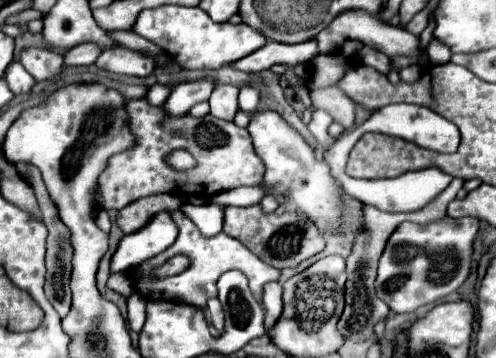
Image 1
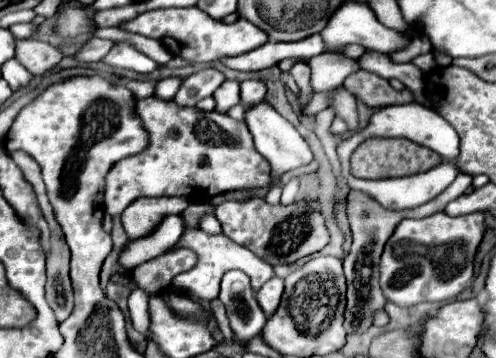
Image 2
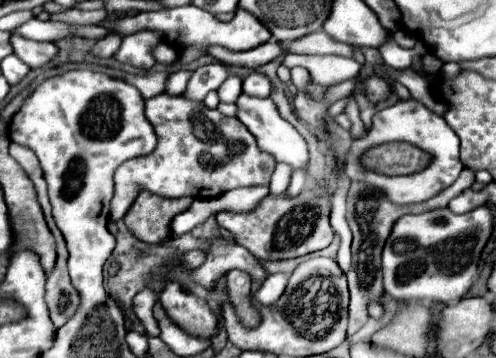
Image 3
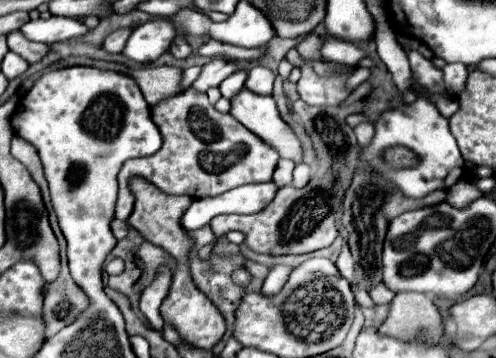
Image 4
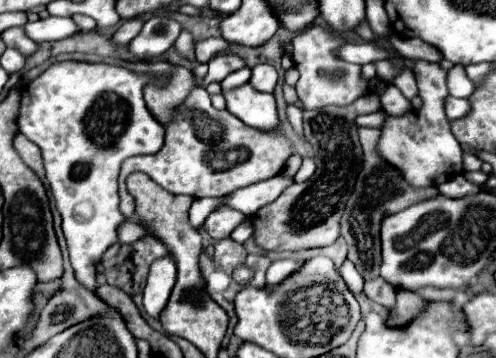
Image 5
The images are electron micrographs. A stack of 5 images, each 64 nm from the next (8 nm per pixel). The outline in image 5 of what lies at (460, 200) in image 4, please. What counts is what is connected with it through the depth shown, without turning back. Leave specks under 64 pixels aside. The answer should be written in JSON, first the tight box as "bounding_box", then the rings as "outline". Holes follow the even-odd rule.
{"bounding_box":[438,176,480,198],"outline":[[[456,176],[450,182],[444,182],[438,186],[440,194],[448,196],[448,198],[464,198],[464,196],[472,196],[476,194],[480,188],[472,182],[468,182],[464,176]]]}

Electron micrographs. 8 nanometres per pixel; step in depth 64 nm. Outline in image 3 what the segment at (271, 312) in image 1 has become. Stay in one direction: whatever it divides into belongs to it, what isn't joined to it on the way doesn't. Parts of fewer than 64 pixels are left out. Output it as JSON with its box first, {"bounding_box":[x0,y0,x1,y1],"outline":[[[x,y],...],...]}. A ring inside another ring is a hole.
{"bounding_box":[254,274,286,306],"outline":[[[270,274],[264,284],[260,286],[260,290],[254,294],[254,298],[262,304],[262,306],[272,306],[284,292],[286,288],[286,274]]]}

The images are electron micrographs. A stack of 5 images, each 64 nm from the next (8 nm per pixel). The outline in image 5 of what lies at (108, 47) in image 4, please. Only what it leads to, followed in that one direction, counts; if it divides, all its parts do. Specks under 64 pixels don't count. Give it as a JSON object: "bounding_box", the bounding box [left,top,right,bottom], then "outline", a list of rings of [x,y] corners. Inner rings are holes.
{"bounding_box":[112,20,142,46],"outline":[[[128,20],[128,22],[124,22],[114,34],[112,34],[112,42],[116,44],[116,46],[126,46],[138,32],[140,32],[140,28],[142,28],[142,20]]]}

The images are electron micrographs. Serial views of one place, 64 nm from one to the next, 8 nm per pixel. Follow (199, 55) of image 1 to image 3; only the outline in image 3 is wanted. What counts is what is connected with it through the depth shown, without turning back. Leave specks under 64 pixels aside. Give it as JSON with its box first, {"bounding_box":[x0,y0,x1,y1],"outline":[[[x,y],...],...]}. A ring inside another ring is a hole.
{"bounding_box":[108,4,270,56],"outline":[[[192,4],[182,6],[182,8],[164,8],[156,12],[140,12],[130,18],[120,18],[116,24],[108,24],[112,30],[120,32],[122,36],[140,32],[140,30],[160,30],[162,38],[166,44],[170,44],[176,50],[186,50],[186,48],[196,48],[200,50],[202,56],[208,56],[208,50],[212,46],[222,46],[232,52],[244,52],[252,50],[264,42],[270,40],[270,32],[266,26],[262,26],[254,16],[250,16],[246,10],[236,10],[236,16],[230,22],[220,22],[216,20],[210,12],[204,12]]]}

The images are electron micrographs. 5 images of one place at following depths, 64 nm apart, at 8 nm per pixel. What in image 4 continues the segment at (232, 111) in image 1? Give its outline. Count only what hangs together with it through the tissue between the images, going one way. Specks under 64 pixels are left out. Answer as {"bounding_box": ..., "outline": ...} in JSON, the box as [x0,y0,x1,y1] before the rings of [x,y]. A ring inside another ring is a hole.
{"bounding_box":[220,70,246,100],"outline":[[[242,70],[234,72],[232,76],[228,76],[228,78],[220,84],[220,92],[222,92],[222,96],[224,96],[226,100],[230,100],[230,96],[236,96],[236,92],[242,90],[244,80],[246,80],[246,72],[242,72]]]}

